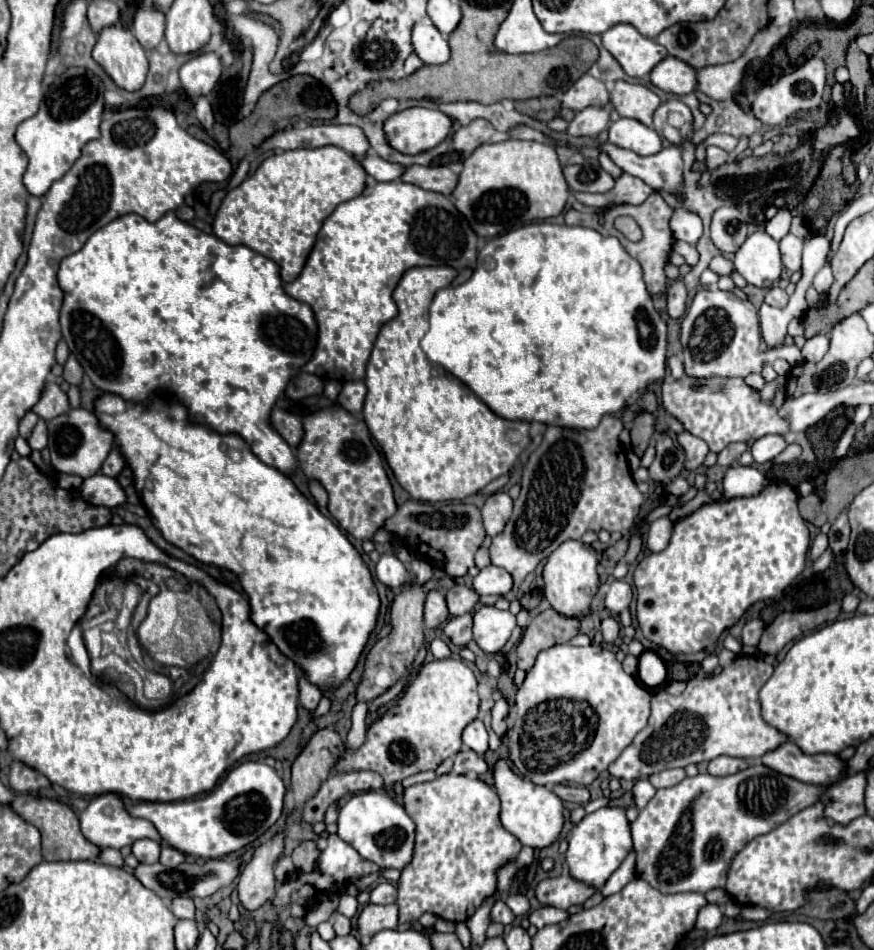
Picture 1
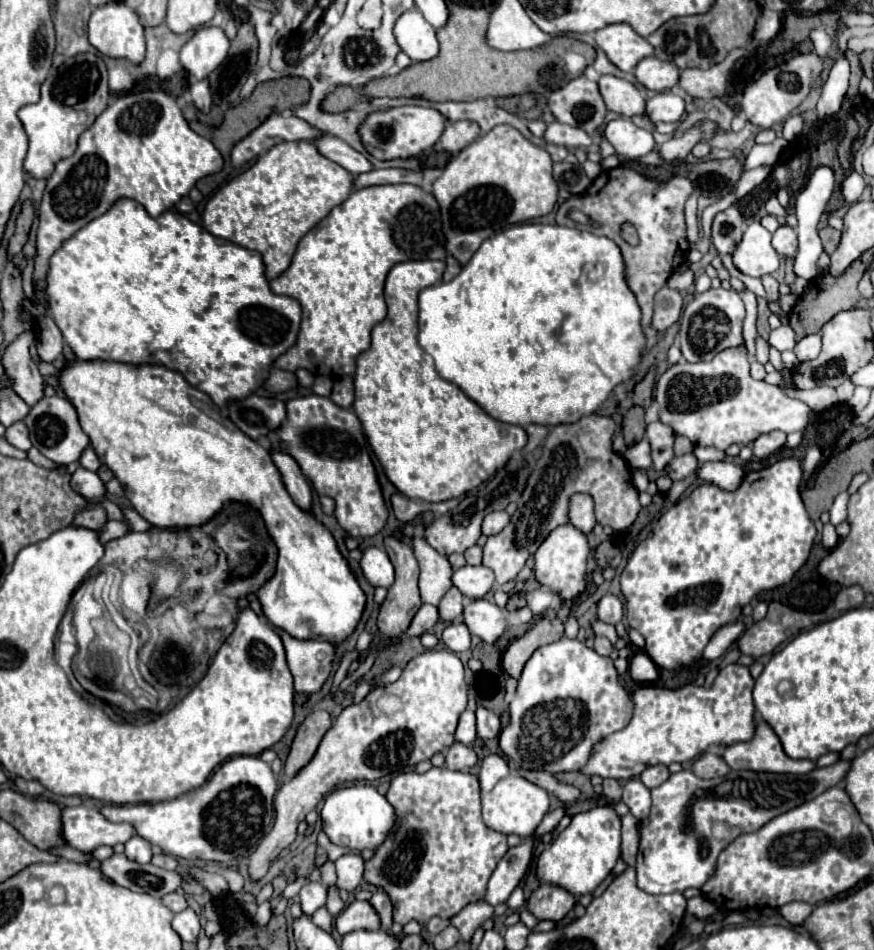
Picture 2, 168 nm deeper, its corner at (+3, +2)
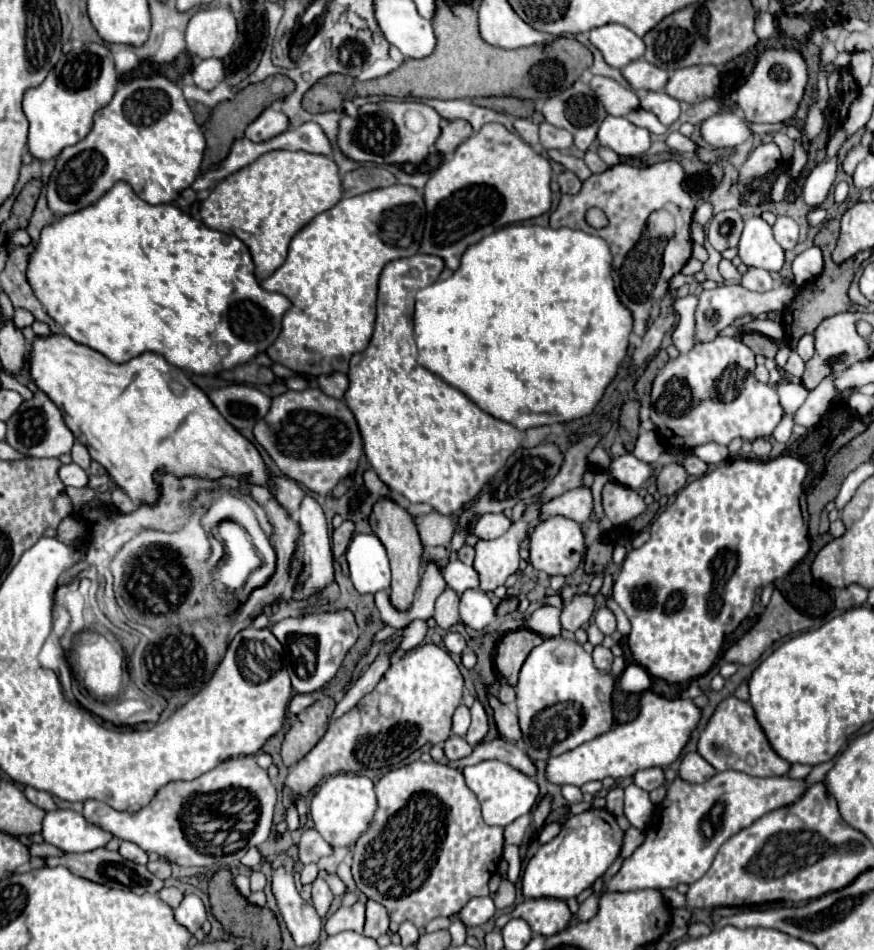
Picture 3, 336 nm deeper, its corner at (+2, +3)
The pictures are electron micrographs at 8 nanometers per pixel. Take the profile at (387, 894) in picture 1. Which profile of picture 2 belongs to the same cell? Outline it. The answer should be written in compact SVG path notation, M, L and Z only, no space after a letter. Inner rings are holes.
M376 891L370 899L370 905L374 907L374 911L378 913L380 921L382 921L382 931L388 931L392 927L392 903L388 899L388 895L384 891Z

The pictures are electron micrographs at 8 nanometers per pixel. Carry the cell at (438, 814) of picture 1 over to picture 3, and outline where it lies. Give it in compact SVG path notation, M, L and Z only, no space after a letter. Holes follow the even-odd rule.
M413 762L413 764L407 764L403 768L397 768L397 770L391 770L389 774L385 774L377 784L375 784L375 792L377 792L377 800L379 800L379 808L375 812L375 818L373 818L373 824L371 828L357 840L357 844L353 846L353 878L355 878L355 884L357 888L371 900L383 904L387 910L389 910L389 916L391 916L391 922L413 922L417 928L425 928L427 922L431 922L433 918L437 916L453 916L457 914L471 898L475 896L489 896L489 878L497 872L497 864L503 856L503 828L499 826L487 826L481 818L481 808L479 808L479 800L477 796L469 790L469 786L465 784L465 778L463 778L463 772L457 770L457 768L451 768L449 764L439 764L439 762Z

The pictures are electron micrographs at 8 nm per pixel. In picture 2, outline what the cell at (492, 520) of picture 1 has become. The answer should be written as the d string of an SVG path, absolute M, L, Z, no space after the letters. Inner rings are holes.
M506 511L488 513L488 515L484 517L484 523L482 523L482 533L484 533L484 535L500 533L508 523L510 523L510 515L508 515Z

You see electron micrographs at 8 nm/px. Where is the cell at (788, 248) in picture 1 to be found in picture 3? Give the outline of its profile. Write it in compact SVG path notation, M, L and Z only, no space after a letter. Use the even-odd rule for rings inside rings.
M779 216L775 226L773 226L773 234L783 250L791 250L791 248L795 248L797 238L799 238L799 226L793 218Z

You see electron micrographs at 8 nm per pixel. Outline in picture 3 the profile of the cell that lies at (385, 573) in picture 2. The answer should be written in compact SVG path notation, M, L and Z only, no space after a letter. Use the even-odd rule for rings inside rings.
M357 534L347 548L347 562L351 582L361 594L375 594L389 588L391 570L387 552L375 534Z

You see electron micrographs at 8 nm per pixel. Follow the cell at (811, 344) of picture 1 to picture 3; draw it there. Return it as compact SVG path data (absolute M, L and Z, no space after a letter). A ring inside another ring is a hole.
M805 334L799 344L797 344L797 354L803 358L803 360L809 360L813 356L813 350L815 350L815 338L811 334Z

